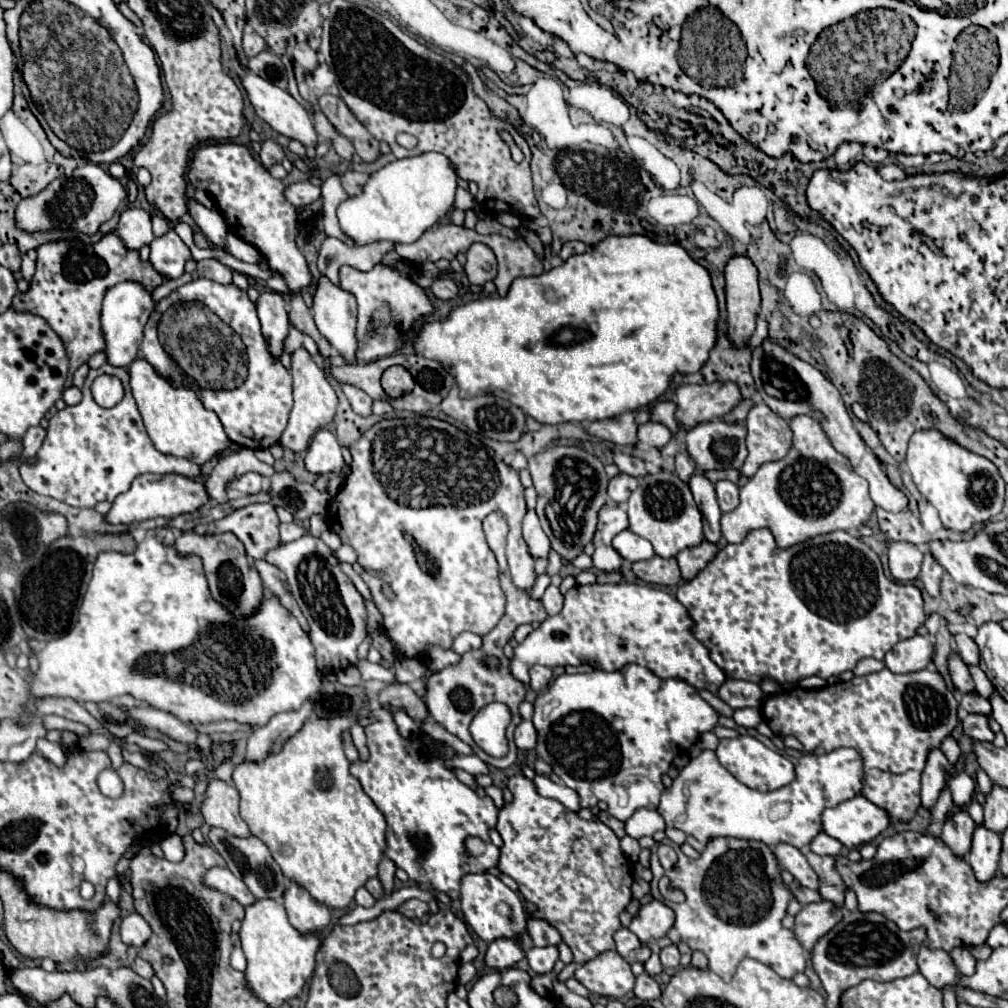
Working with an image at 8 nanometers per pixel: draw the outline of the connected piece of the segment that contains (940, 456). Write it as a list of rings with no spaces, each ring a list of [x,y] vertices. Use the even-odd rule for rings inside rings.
[[[915,432],[909,440],[905,462],[915,486],[937,508],[943,526],[949,530],[967,532],[973,524],[997,516],[1003,508],[1005,482],[995,464],[945,440],[941,432]]]

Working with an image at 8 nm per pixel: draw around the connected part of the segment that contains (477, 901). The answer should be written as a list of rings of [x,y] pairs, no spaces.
[[[469,874],[461,880],[461,912],[465,924],[485,942],[499,938],[517,938],[523,942],[527,936],[527,918],[521,898],[491,874]]]

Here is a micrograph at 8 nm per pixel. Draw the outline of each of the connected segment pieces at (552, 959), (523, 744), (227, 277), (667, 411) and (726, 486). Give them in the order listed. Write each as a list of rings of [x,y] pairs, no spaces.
[[[533,946],[527,950],[527,960],[535,974],[549,974],[553,970],[555,962],[559,960],[559,952],[555,946],[547,946],[547,948]]]
[[[523,720],[515,730],[515,744],[519,750],[531,750],[537,744],[537,732],[533,728],[533,722]]]
[[[201,260],[197,262],[197,276],[203,276],[203,278],[209,278],[213,282],[219,282],[219,284],[231,284],[231,268],[227,268],[225,264],[221,264],[219,260]]]
[[[657,402],[653,408],[651,408],[651,422],[659,422],[663,426],[667,426],[671,432],[677,430],[677,424],[673,424],[673,412],[675,412],[675,404],[673,402]]]
[[[719,480],[717,482],[717,502],[723,512],[731,512],[739,504],[739,486],[735,486],[729,480]]]

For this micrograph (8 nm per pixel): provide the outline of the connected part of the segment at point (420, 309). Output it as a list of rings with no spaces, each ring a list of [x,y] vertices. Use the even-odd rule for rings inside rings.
[[[377,264],[369,272],[359,272],[351,266],[341,266],[339,278],[341,288],[353,294],[357,300],[357,338],[361,338],[357,340],[359,362],[373,362],[377,358],[389,356],[389,352],[393,352],[393,346],[389,348],[389,344],[405,344],[405,340],[401,340],[403,328],[405,332],[409,332],[409,328],[413,328],[413,324],[421,320],[421,316],[427,316],[433,310],[427,294],[413,282],[413,278],[405,278],[397,270],[387,268],[383,264]]]

